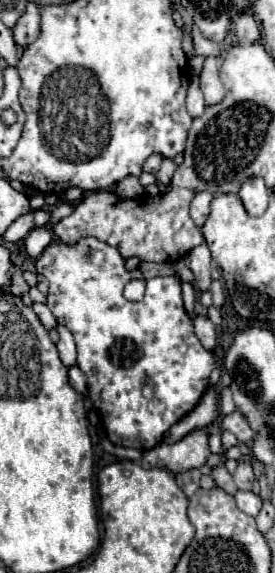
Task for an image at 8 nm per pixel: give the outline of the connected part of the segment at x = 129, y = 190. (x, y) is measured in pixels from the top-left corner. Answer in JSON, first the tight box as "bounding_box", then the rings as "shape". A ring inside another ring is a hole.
{"bounding_box":[117,176,145,196],"shape":[[[127,176],[125,180],[121,180],[117,184],[117,192],[119,192],[119,196],[141,196],[145,192],[145,188],[139,184],[139,178]]]}

